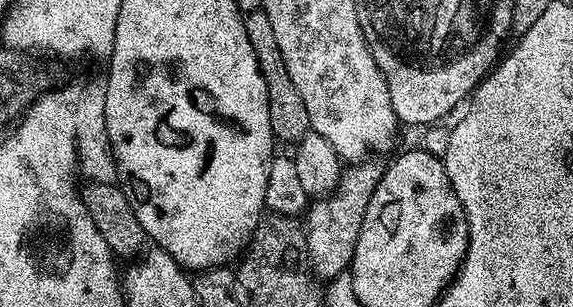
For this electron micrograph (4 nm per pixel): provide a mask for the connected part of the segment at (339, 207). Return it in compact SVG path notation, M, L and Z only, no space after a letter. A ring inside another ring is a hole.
M368 163L347 167L338 177L330 200L318 200L315 204L313 201L304 213L306 253L310 255L310 267L319 281L335 280L349 269L352 262L356 242L360 238L362 216L383 173L381 167Z

